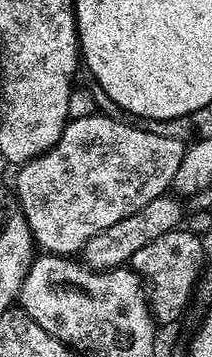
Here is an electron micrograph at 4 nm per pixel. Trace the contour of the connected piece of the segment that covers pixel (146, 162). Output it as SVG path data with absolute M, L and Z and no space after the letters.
M96 114L68 121L61 138L47 152L35 156L18 169L17 196L21 214L26 218L36 243L52 255L71 256L82 251L89 238L99 234L121 218L164 195L174 183L184 158L186 145L180 137L139 130L116 117Z

